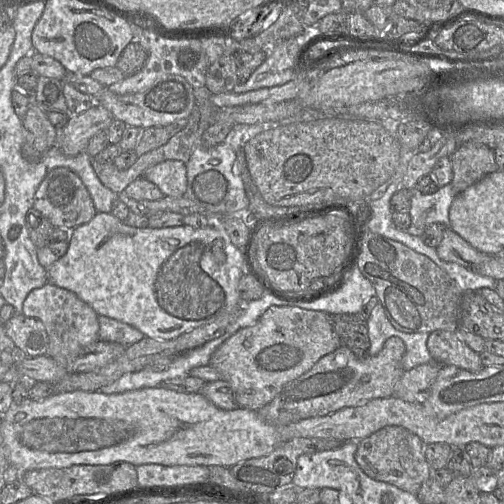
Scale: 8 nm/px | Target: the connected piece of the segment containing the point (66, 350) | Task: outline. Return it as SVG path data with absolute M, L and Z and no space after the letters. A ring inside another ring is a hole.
M47 282L32 290L23 303L22 314L40 320L48 334L47 356L72 356L99 340L98 314L74 292Z

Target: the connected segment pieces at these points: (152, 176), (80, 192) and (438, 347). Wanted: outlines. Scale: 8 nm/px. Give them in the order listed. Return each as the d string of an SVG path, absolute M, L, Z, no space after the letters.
M166 160L146 170L143 176L155 184L165 196L182 197L187 189L186 164L179 160Z
M64 167L54 168L45 176L34 195L33 208L46 217L54 228L75 229L89 222L97 213L93 200L79 176Z
M436 330L427 341L432 361L441 365L453 365L470 372L480 371L484 365L480 354L464 343L456 332Z

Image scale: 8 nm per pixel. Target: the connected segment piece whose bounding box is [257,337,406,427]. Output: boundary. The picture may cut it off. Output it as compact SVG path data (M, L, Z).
M398 337L387 339L378 354L361 358L342 345L323 356L309 371L288 383L270 403L257 411L258 415L269 424L284 427L307 418L358 406L372 399L391 397L404 373L401 360L405 351L404 342Z

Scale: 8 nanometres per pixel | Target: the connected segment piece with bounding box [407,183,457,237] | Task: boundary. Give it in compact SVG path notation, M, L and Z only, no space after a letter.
M452 184L441 187L434 194L422 194L416 188L412 190L411 224L407 232L421 237L426 228L434 223L450 227L450 207L457 196Z

